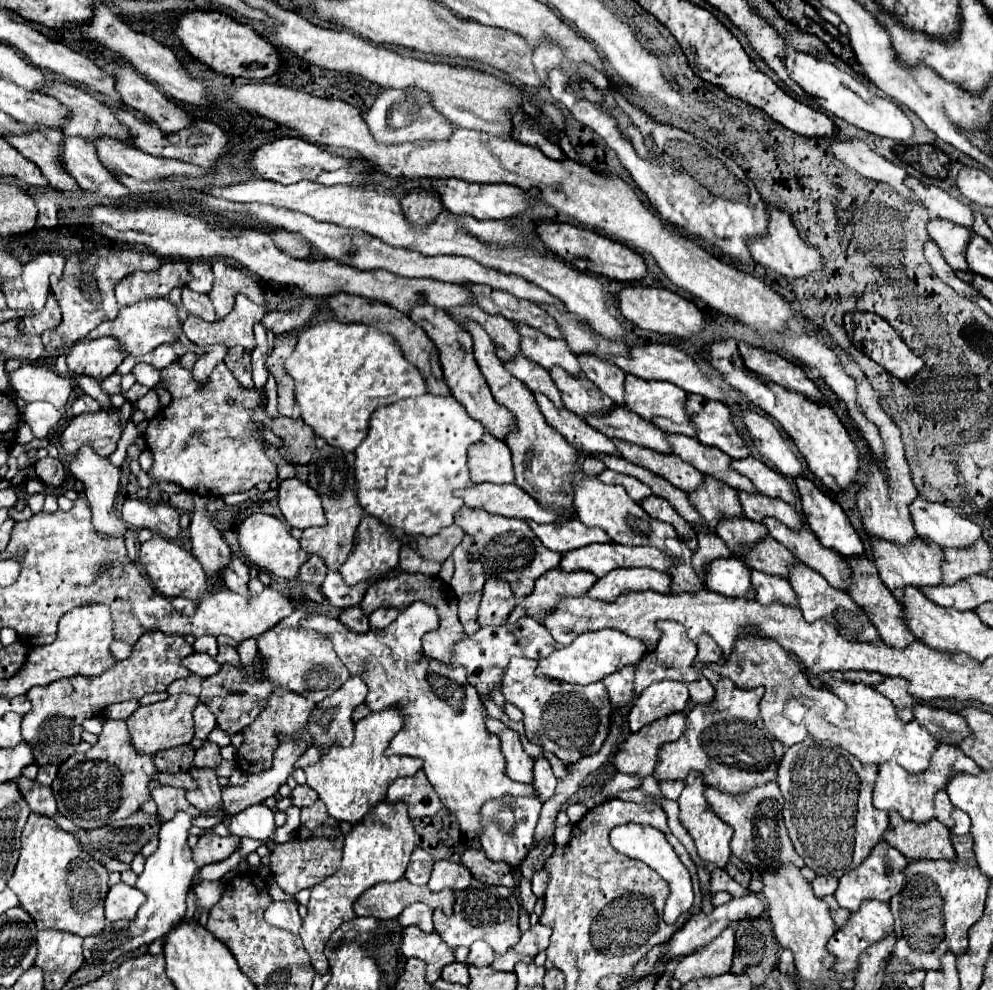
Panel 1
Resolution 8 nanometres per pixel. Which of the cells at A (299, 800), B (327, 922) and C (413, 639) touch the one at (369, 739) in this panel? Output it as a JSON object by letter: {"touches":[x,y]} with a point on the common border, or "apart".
{"A":{"touches":[313,789]},"B":{"touches":[369,812]},"C":{"touches":[397,733]}}

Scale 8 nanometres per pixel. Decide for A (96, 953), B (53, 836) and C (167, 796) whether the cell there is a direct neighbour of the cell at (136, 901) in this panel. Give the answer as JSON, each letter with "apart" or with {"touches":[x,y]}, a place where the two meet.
{"A":{"touches":[141,906]},"B":{"touches":[104,907]},"C":"apart"}

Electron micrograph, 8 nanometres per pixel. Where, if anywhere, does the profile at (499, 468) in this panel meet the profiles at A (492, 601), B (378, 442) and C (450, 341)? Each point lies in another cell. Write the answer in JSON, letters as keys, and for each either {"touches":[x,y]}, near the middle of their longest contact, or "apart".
{"A":"apart","B":{"touches":[467,458]},"C":{"touches":[494,436]}}

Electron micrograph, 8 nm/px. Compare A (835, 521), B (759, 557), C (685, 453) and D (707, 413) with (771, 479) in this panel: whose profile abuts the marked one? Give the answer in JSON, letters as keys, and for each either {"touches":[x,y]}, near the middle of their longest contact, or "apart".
{"A":{"touches":[795,492]},"B":"apart","C":{"touches":[744,475]},"D":{"touches":[741,459]}}

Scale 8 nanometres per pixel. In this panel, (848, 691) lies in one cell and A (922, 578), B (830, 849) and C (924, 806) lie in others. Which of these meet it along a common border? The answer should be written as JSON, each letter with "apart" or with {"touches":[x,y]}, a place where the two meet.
{"A":"apart","B":{"touches":[856,757]},"C":{"touches":[927,768]}}

